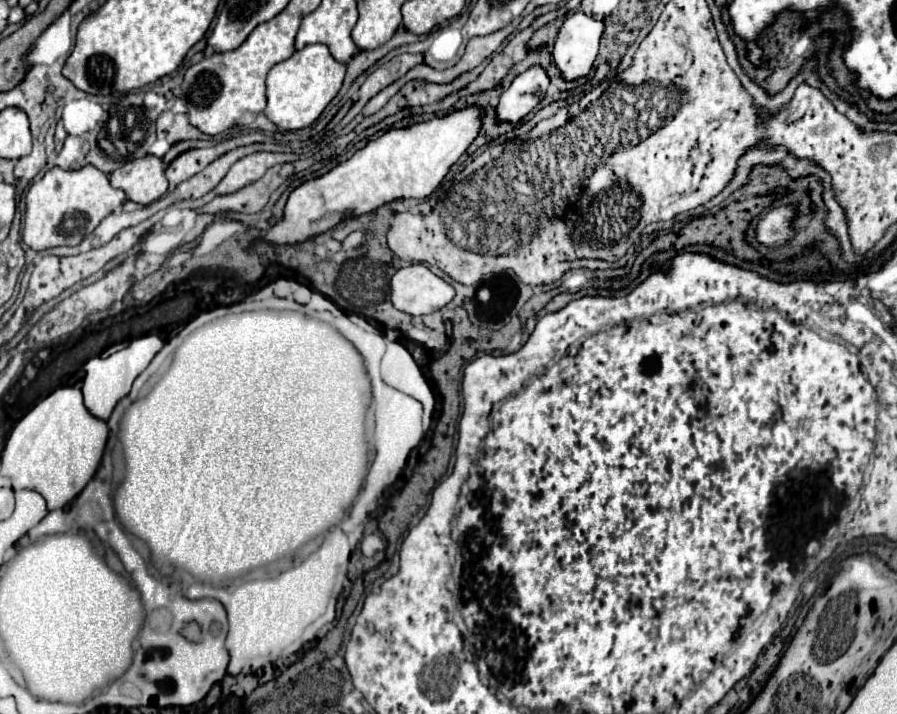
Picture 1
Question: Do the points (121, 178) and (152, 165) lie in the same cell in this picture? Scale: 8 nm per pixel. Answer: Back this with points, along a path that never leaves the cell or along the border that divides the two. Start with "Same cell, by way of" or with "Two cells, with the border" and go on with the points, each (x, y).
Same cell, by way of (123, 178)

